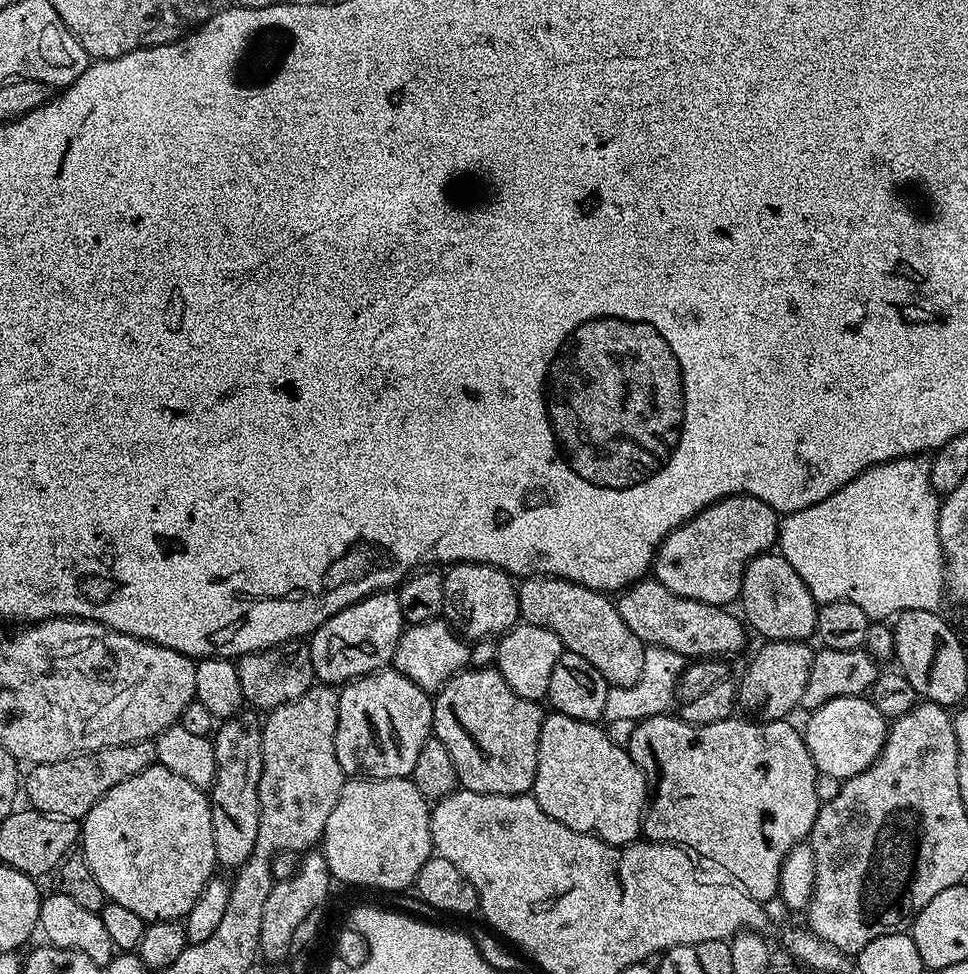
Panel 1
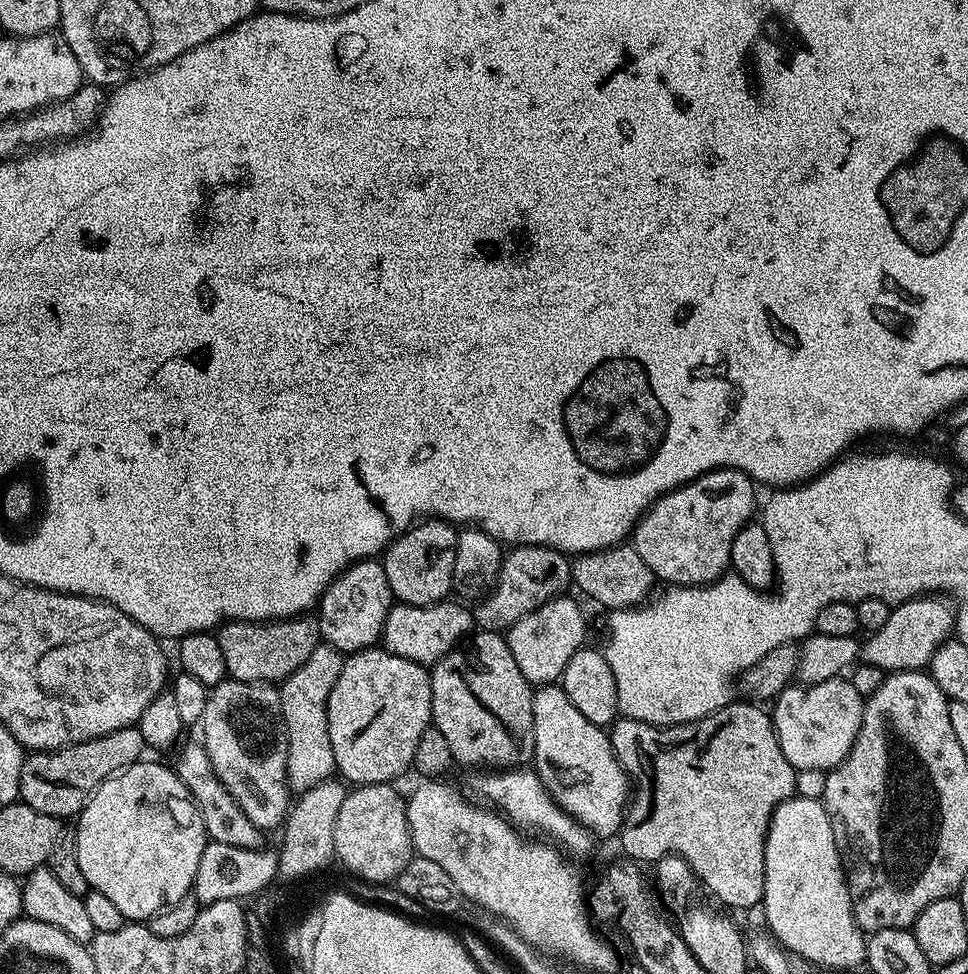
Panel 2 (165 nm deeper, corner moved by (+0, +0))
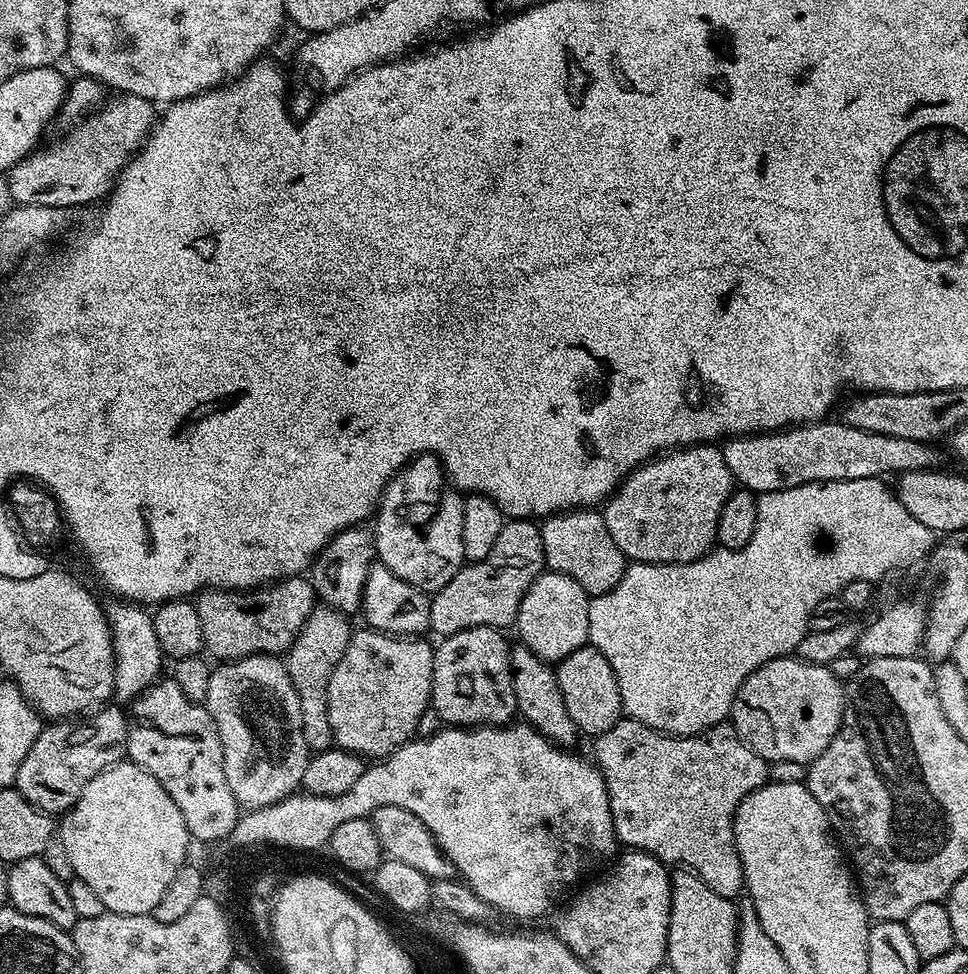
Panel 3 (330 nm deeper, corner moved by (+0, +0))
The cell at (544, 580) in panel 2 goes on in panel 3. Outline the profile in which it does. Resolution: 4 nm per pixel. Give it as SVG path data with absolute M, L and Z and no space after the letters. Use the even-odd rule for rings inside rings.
M509 519L502 526L502 534L498 534L490 554L473 564L465 563L458 574L431 597L429 629L433 633L436 631L440 638L478 626L507 629L507 624L508 627L515 625L522 598L545 571L540 524L532 520Z

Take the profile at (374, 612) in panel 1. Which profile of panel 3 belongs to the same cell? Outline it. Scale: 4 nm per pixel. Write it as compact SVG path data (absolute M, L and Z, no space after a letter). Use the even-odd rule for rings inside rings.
M357 526L342 530L316 555L310 569L310 579L319 603L329 604L334 610L345 614L359 613L364 598L366 578L372 565L377 563L376 533L371 527Z

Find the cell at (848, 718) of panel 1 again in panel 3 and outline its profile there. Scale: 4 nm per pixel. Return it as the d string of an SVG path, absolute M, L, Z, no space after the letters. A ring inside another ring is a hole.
M795 655L779 656L742 682L732 703L730 723L763 760L809 765L830 746L844 717L845 685L823 664L806 664Z

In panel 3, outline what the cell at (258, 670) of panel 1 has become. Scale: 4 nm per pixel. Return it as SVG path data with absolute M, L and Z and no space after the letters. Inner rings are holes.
M299 575L251 590L205 590L194 603L202 621L204 652L209 657L217 656L217 661L231 662L247 656L287 653L318 601L311 579Z

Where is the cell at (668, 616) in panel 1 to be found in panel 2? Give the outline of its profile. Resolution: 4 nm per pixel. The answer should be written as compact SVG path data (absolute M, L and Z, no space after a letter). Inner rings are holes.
M621 542L615 548L603 548L597 552L585 552L577 555L571 561L572 565L572 584L580 587L590 599L596 604L601 604L604 610L615 610L618 608L634 608L649 599L653 595L654 577L650 566L638 558L638 554L633 550L631 543Z

